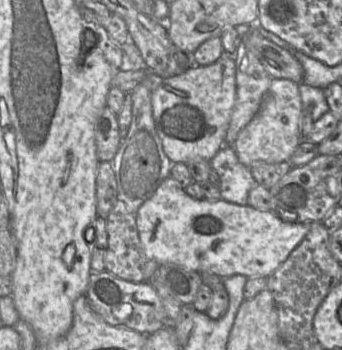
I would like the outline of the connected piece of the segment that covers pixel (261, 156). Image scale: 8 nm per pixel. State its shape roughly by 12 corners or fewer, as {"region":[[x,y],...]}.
{"region":[[272,78],[232,145],[239,161],[288,162],[301,143],[299,84]]}

